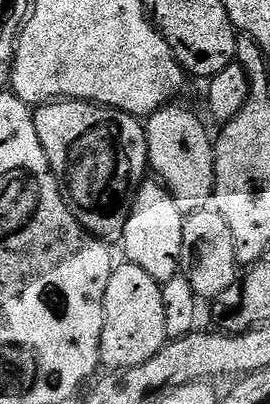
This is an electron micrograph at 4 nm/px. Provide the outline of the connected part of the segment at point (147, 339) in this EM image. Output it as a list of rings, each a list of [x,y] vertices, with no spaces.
[[[128,260],[114,265],[111,280],[107,280],[107,296],[103,300],[103,336],[101,361],[109,370],[126,370],[147,364],[165,347],[167,323],[163,317],[162,283],[157,282],[143,268]]]

